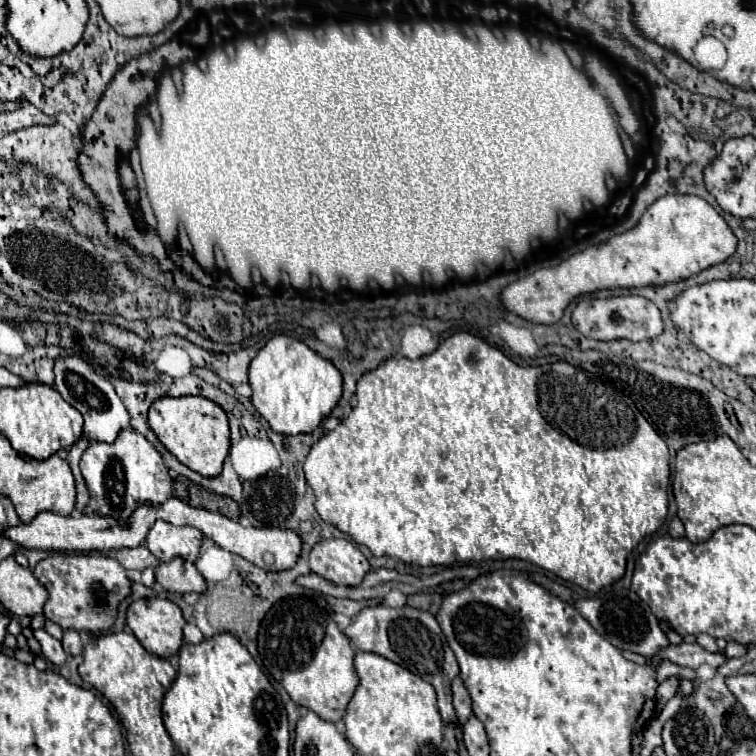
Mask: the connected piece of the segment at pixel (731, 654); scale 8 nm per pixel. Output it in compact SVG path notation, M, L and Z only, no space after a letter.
M731 641L727 643L727 646L724 649L724 655L726 658L731 659L745 655L748 650L749 648L747 646Z

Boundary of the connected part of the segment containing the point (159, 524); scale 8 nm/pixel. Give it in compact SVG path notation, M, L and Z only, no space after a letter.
M156 520L148 532L148 550L162 562L182 558L194 562L202 546L204 534L192 526L174 526L164 520Z

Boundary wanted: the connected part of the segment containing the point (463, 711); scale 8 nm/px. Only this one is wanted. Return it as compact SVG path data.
M460 676L452 680L452 692L454 692L454 710L456 710L456 722L460 726L466 724L466 720L472 716L472 702L468 696L468 690Z

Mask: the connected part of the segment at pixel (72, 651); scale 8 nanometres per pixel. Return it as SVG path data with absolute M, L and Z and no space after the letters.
M66 630L64 638L62 638L62 644L64 644L64 650L70 656L80 656L82 654L82 640L80 640L76 630Z

